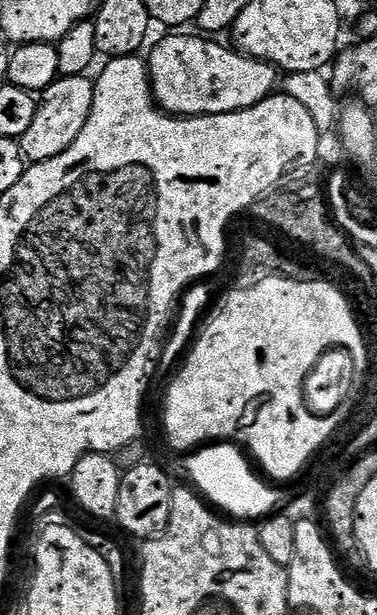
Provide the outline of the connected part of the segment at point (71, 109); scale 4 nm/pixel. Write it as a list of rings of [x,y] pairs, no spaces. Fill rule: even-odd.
[[[90,75],[60,76],[55,83],[50,84],[38,97],[37,118],[33,118],[29,130],[25,130],[25,134],[18,139],[25,159],[31,164],[40,164],[69,150],[69,146],[77,142],[77,134],[85,130],[85,122],[89,122],[94,93],[95,81]]]

